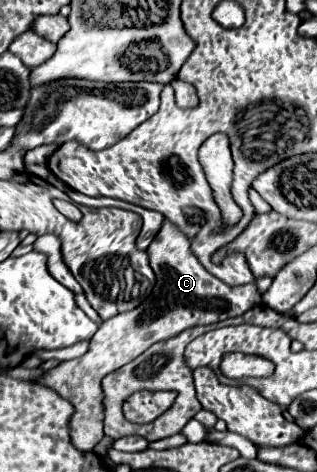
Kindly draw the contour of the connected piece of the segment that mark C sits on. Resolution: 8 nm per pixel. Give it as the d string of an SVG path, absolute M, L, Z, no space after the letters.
M169 220L163 224L159 238L147 248L151 268L157 276L157 284L151 296L141 302L137 308L129 312L121 312L105 322L99 324L99 330L91 338L91 350L77 360L61 362L53 370L43 372L35 378L35 384L55 390L61 398L69 400L75 406L75 412L69 422L71 444L81 452L91 452L103 440L103 392L101 380L109 374L119 370L121 366L129 364L133 358L143 354L149 346L179 336L183 330L199 326L199 324L213 324L231 316L241 316L249 308L261 304L261 294L257 286L243 284L229 288L227 284L219 282L219 278L211 276L195 258L189 246L189 238L177 230Z

